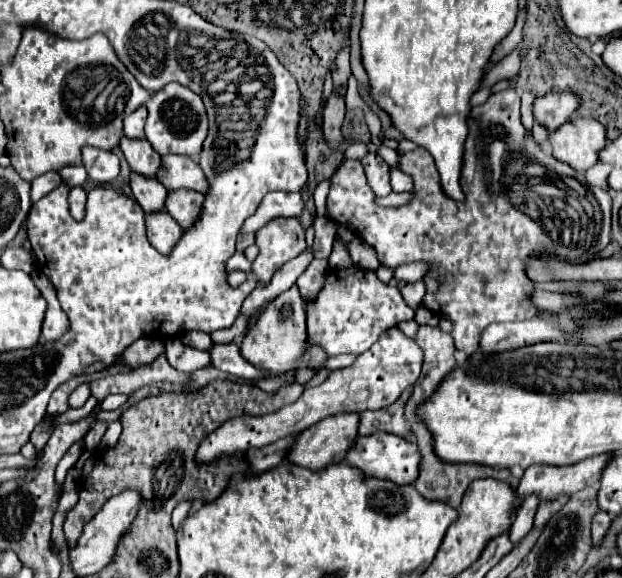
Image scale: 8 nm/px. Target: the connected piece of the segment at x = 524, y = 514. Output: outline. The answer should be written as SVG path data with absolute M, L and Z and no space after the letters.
M531 493L523 505L519 507L515 519L513 519L513 525L511 525L511 531L509 531L509 539L513 543L519 543L531 529L533 529L533 517L537 513L537 507L539 507L539 497L535 493Z

